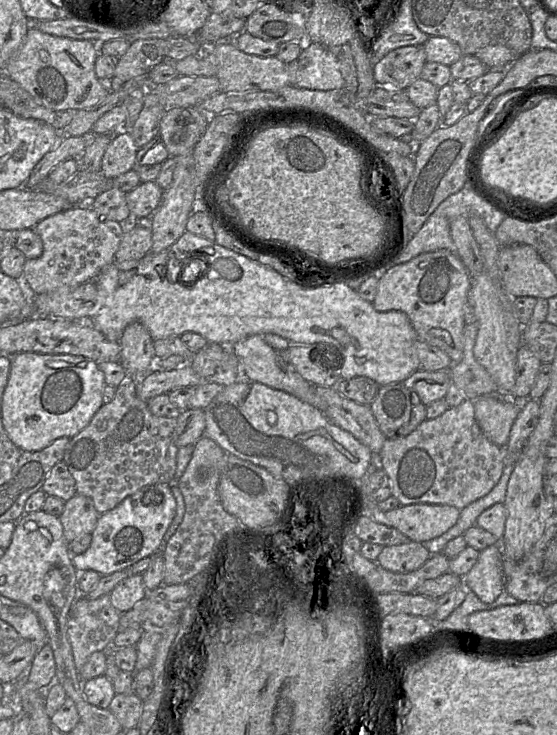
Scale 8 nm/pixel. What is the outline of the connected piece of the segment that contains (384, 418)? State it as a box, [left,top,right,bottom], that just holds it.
[370,383,426,439]

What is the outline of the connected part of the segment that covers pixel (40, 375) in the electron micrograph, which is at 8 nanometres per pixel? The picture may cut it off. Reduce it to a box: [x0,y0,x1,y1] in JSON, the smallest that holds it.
[2,352,105,451]

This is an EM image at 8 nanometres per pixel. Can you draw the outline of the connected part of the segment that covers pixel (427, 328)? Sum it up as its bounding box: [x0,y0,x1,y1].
[372,250,470,363]

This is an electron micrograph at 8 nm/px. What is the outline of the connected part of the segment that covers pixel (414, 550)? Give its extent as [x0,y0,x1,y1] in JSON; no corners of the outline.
[376,541,430,573]

